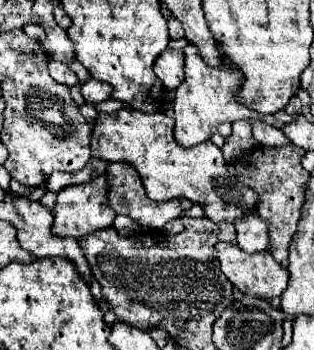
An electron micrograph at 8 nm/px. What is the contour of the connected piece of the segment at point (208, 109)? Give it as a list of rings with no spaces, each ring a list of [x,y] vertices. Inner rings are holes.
[[[188,44],[186,48],[182,48],[184,52],[184,82],[176,88],[176,98],[174,98],[174,138],[180,146],[188,146],[188,144],[200,144],[204,140],[208,140],[220,122],[236,122],[236,120],[248,120],[252,116],[256,116],[256,112],[248,110],[248,108],[240,108],[234,100],[232,100],[232,92],[236,92],[236,84],[240,84],[242,80],[242,72],[230,64],[228,56],[220,50],[222,54],[222,64],[220,66],[208,66],[198,48],[194,44]]]

